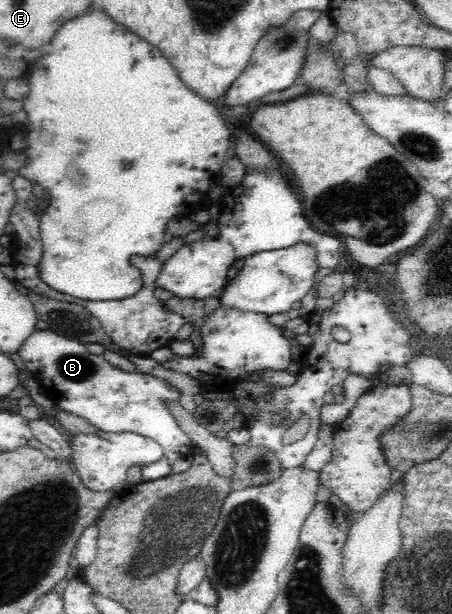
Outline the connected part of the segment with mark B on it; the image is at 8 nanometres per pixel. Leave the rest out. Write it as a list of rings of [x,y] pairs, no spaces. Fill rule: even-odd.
[[[40,330],[30,336],[17,352],[24,360],[26,368],[42,382],[49,392],[51,400],[58,410],[72,415],[81,416],[88,423],[106,433],[136,433],[154,440],[163,448],[163,455],[156,463],[140,464],[142,483],[156,482],[172,476],[172,465],[178,458],[193,456],[196,445],[180,428],[179,422],[172,416],[171,404],[178,403],[180,390],[165,379],[139,372],[125,371],[111,365],[102,355],[91,354],[83,344],[59,336],[50,330]]]

